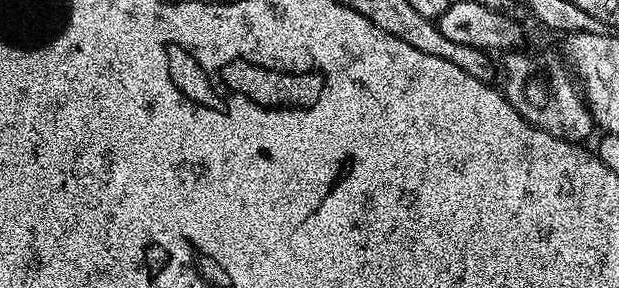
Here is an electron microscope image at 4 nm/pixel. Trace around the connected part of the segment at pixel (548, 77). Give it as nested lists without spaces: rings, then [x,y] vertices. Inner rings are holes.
[[[518,49],[507,54],[500,67],[506,70],[506,100],[534,127],[544,133],[566,139],[570,143],[581,144],[582,139],[596,131],[594,114],[586,104],[585,98],[569,66],[554,55],[525,55],[525,50]]]

